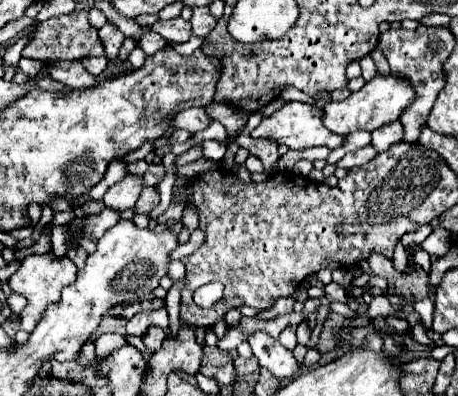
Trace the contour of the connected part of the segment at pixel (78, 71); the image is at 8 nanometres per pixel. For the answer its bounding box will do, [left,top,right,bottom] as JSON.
[48,61,96,89]

